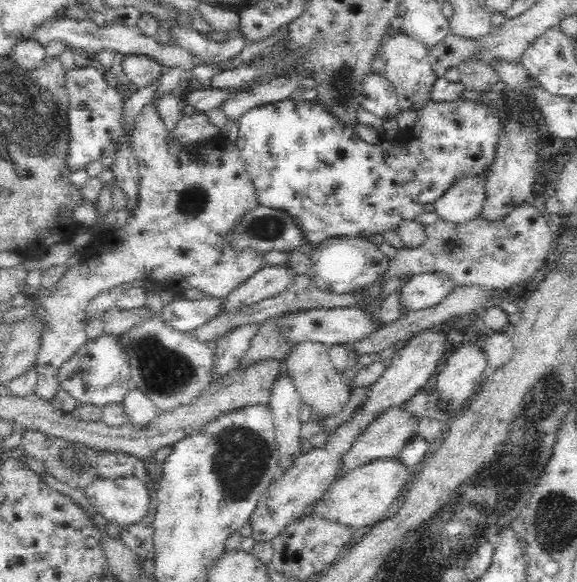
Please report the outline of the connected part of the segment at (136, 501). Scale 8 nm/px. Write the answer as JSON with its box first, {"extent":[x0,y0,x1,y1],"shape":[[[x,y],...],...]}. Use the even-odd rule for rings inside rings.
{"extent":[84,477,150,528],"shape":[[[135,477],[115,480],[98,478],[84,492],[89,505],[98,515],[103,516],[107,522],[115,523],[121,528],[141,521],[147,515],[148,505],[150,504],[148,489]]]}

